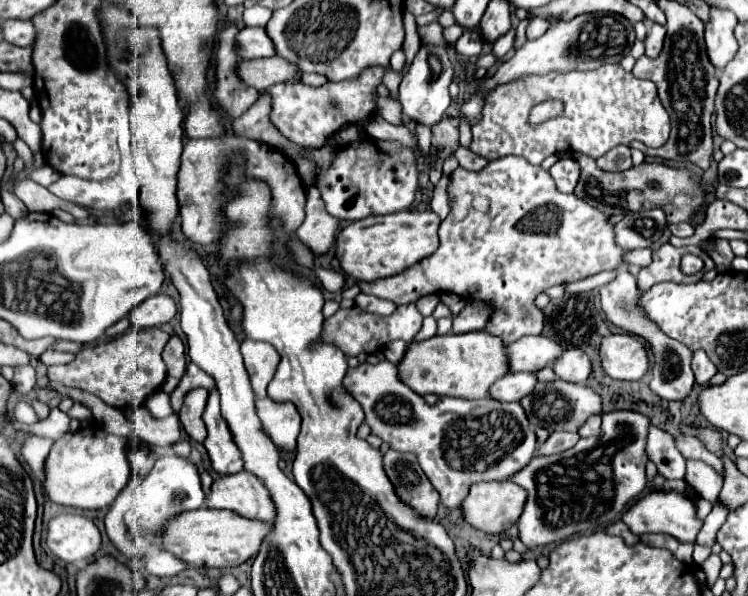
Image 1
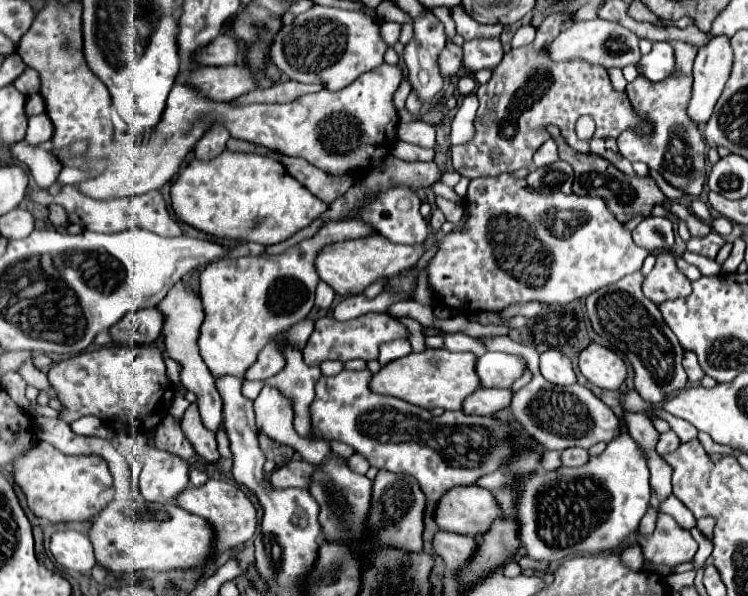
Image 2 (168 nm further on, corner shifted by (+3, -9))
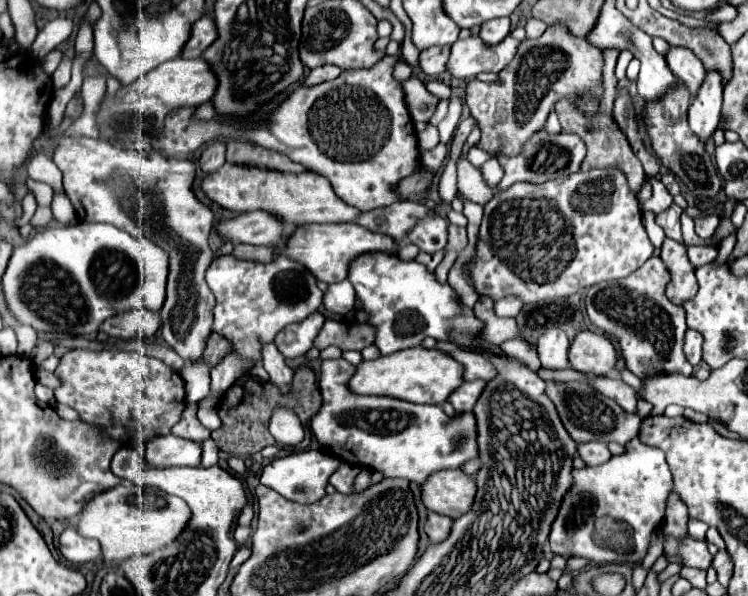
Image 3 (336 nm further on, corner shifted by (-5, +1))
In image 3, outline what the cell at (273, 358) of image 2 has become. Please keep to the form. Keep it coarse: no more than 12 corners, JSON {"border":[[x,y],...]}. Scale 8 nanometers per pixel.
{"border":[[321,312],[289,324],[275,336],[285,358],[299,358],[313,348],[325,324]]}

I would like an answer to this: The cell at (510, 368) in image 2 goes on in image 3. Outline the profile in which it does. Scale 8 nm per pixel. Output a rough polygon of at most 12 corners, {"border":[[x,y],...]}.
{"border":[[453,350],[449,356],[463,366],[463,380],[491,380],[497,370],[475,352]]}

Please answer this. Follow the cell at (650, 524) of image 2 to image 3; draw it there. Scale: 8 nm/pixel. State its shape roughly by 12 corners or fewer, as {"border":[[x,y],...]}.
{"border":[[653,534],[653,546],[641,562],[645,570],[663,554],[663,536]]}

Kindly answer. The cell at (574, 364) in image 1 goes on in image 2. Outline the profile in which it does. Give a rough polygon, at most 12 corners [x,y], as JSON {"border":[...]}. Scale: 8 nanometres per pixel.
{"border":[[559,350],[541,354],[541,374],[557,386],[571,386],[577,374]]}

